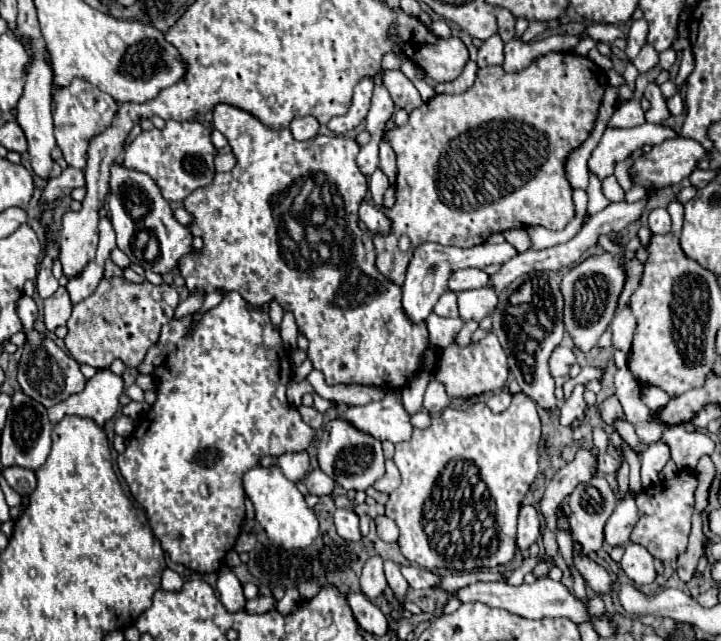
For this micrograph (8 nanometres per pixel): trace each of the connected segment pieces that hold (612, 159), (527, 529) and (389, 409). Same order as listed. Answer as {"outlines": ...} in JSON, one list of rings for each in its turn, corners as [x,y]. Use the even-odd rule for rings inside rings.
{"outlines":[[[[647,122],[629,129],[607,127],[599,146],[589,158],[589,172],[595,174],[599,180],[605,180],[609,174],[613,174],[617,160],[625,160],[637,148],[655,146],[673,136],[677,134],[671,128]]],[[[523,506],[519,512],[517,524],[517,546],[521,552],[529,550],[529,546],[541,536],[539,532],[539,514],[533,506]]],[[[389,392],[379,402],[371,402],[365,406],[349,406],[341,412],[341,418],[381,442],[389,440],[397,444],[409,440],[413,430],[409,414],[403,410],[395,392]]]]}

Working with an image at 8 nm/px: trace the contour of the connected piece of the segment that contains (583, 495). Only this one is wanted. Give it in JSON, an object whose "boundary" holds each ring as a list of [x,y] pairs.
{"boundary":[[[593,476],[589,482],[579,484],[567,498],[569,506],[571,506],[571,516],[569,516],[569,526],[571,526],[571,534],[573,534],[573,542],[581,546],[581,554],[591,556],[595,554],[601,546],[603,546],[603,526],[607,522],[607,518],[613,514],[615,506],[617,506],[617,498],[613,494],[613,490],[609,488],[607,480],[601,476]]]}

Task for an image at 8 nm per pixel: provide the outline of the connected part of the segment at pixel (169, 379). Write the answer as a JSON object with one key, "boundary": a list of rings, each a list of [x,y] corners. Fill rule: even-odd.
{"boundary":[[[229,292],[187,336],[189,326],[191,316],[171,320],[161,330],[159,342],[137,368],[141,374],[159,378],[157,402],[137,424],[117,464],[133,498],[145,508],[149,524],[171,560],[201,574],[217,574],[225,554],[233,550],[245,520],[245,494],[239,488],[241,476],[249,468],[259,466],[259,458],[265,452],[269,456],[281,456],[285,452],[305,450],[315,430],[301,420],[297,408],[285,398],[285,386],[291,380],[289,354],[265,310],[255,310],[237,292]],[[201,482],[209,488],[207,498],[199,496]]]}

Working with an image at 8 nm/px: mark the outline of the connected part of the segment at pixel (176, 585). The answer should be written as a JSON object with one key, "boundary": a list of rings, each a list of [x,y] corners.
{"boundary":[[[165,568],[161,574],[161,587],[163,590],[181,590],[183,580],[177,572]]]}

